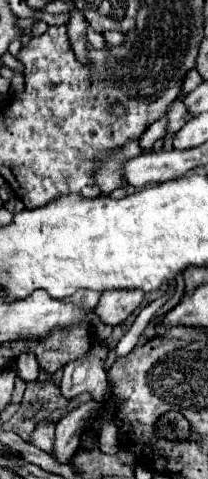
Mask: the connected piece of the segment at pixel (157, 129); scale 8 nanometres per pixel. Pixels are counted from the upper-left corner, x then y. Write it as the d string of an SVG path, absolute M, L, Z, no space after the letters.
M166 116L156 120L140 138L140 150L146 154L146 152L152 152L152 146L158 138L164 138L166 136Z

